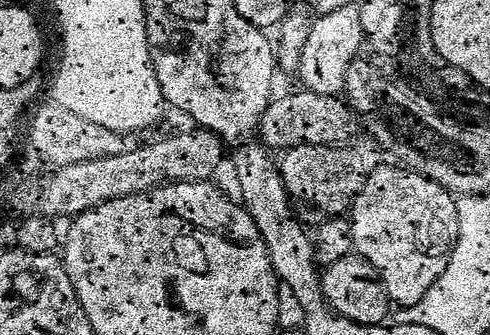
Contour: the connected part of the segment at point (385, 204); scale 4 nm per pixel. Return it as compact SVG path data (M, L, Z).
M384 165L373 173L371 170L365 176L362 191L352 204L350 220L355 252L376 268L376 273L388 292L389 302L393 306L403 307L418 303L418 299L426 295L430 283L434 283L434 279L438 279L438 275L446 271L448 256L456 245L458 235L458 211L456 197L447 189L426 179L421 173L413 173L411 169L392 165Z

